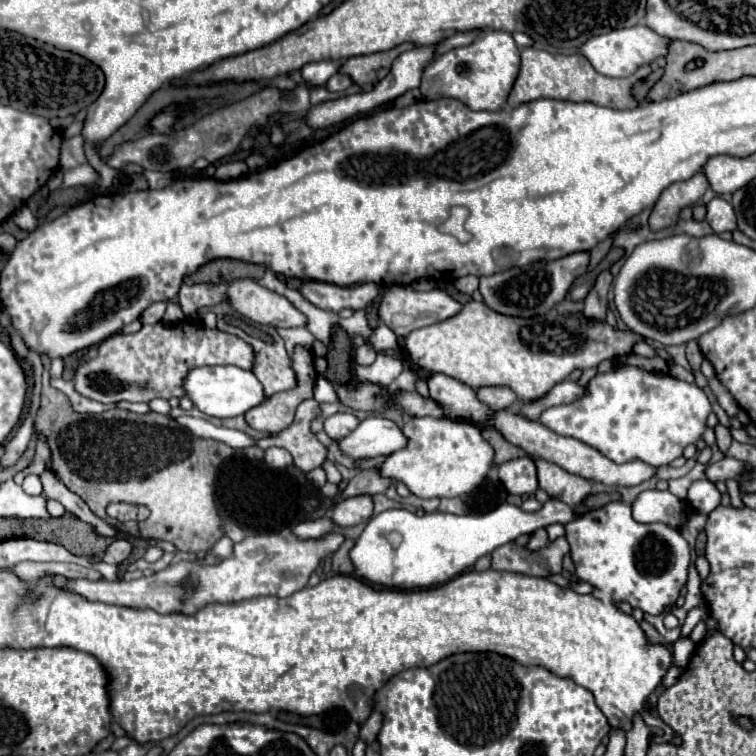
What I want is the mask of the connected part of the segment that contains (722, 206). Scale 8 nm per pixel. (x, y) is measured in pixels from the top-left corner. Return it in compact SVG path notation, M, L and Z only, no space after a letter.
M714 198L706 204L708 208L708 214L706 214L706 220L708 224L712 226L712 230L716 234L720 232L734 232L738 226L736 226L736 216L734 216L734 208L730 202L722 200L722 198Z

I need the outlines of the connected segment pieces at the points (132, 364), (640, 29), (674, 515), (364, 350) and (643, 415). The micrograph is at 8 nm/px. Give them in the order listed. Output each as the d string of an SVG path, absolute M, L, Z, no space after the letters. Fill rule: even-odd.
M196 320L180 322L178 326L158 322L142 326L136 334L118 332L98 344L96 358L86 358L76 366L74 390L106 406L116 406L122 400L148 404L154 398L182 398L188 370L214 364L234 364L242 370L252 370L252 346L234 334L204 328Z
M636 24L632 28L624 28L624 30L612 30L608 34L600 34L596 38L590 38L584 46L582 46L582 54L590 60L590 64L604 76L630 76L632 72L636 72L638 66L642 64L652 64L654 58L658 56L666 56L666 46L668 46L668 38L658 36L656 32L652 32L650 28Z
M646 490L632 504L632 516L638 522L664 522L672 528L680 528L680 524L688 518L690 506L686 500L672 496L668 490Z
M368 344L358 346L358 348L356 348L356 354L354 354L354 360L356 360L356 364L360 364L360 366L370 366L370 364L376 360L376 352L374 352Z
M618 366L612 372L596 374L588 382L588 396L572 402L572 404L560 404L554 408L548 408L540 414L540 422L548 426L556 434L564 434L570 438L576 438L596 450L600 450L604 456L612 458L614 462L632 462L642 460L650 466L664 466L670 464L674 458L682 456L682 450L688 444L694 444L704 428L706 418L710 414L710 402L696 384L686 384L674 376L658 374L658 372L646 372L642 368L634 366Z

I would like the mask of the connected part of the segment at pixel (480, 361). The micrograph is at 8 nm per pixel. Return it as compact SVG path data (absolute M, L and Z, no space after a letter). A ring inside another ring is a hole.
M472 300L456 316L410 332L406 336L406 352L414 366L428 372L442 372L472 388L508 386L520 402L534 402L544 398L572 370L588 370L596 368L602 360L628 356L634 344L642 340L640 334L612 328L608 322L588 320L576 312L562 316L550 310L524 320L500 314L484 302ZM590 336L598 336L604 342L592 342Z

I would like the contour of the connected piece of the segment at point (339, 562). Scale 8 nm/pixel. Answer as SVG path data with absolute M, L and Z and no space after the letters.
M346 540L342 546L340 546L340 550L332 556L332 570L336 572L336 574L352 574L352 562L350 562L350 558L348 558L348 550L352 548L352 544L354 544L354 540Z

